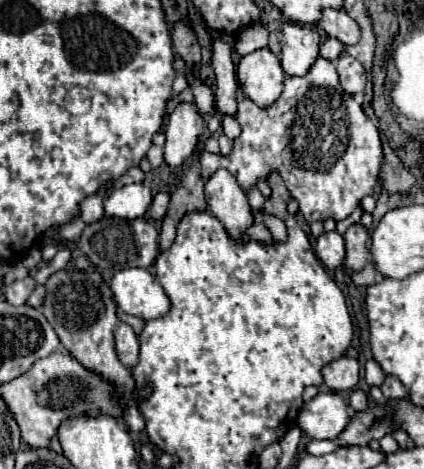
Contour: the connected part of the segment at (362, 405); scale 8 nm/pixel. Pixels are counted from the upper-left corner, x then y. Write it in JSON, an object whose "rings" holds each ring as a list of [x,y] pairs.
{"rings":[[[352,389],[348,403],[350,403],[350,407],[352,407],[354,411],[366,409],[366,407],[368,407],[368,395],[366,395],[362,389]]]}

